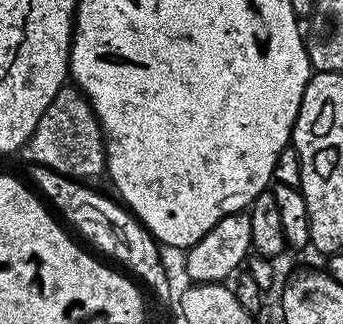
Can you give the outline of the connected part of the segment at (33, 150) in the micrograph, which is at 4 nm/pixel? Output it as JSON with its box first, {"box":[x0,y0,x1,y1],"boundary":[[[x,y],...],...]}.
{"box":[20,84,106,180],"boundary":[[[73,84],[63,86],[60,92],[48,104],[48,109],[44,111],[44,116],[40,116],[40,124],[32,132],[32,136],[26,141],[25,146],[20,151],[21,157],[27,158],[27,163],[41,166],[46,170],[55,170],[69,178],[79,180],[91,180],[106,168],[106,140],[102,137],[102,126],[98,123],[98,118],[94,115],[94,109],[90,107],[90,101],[85,94]]]}

